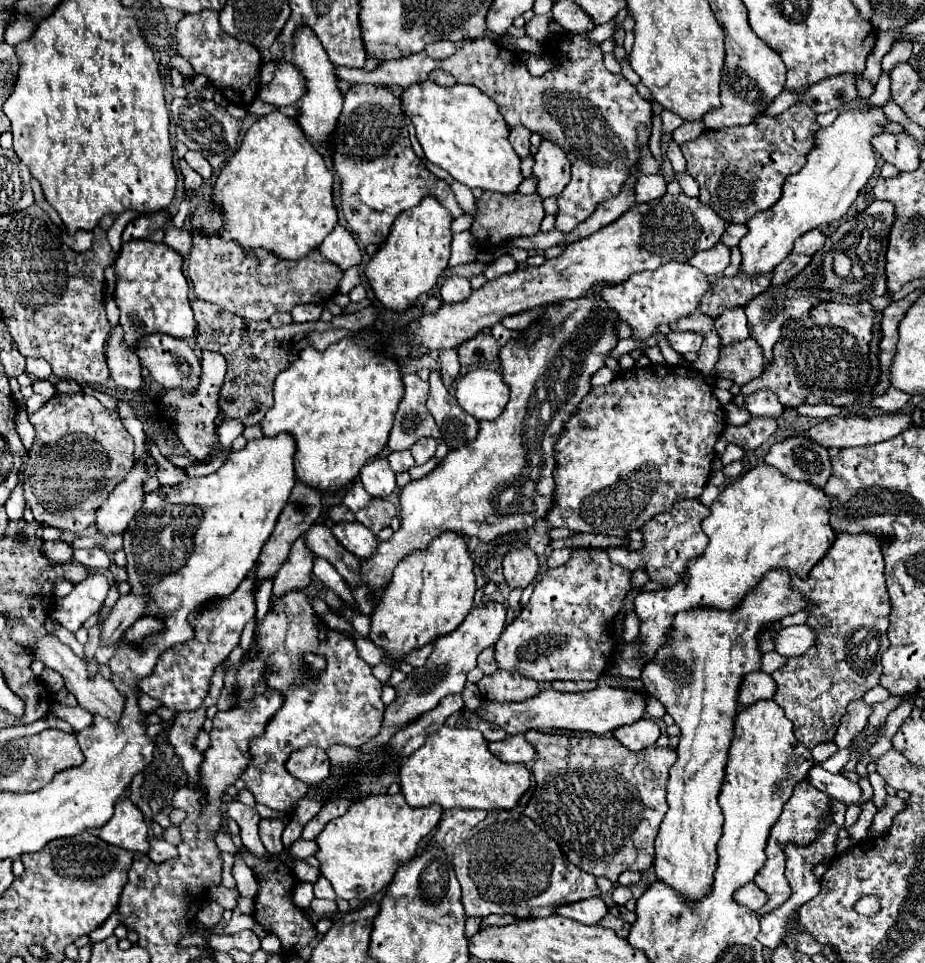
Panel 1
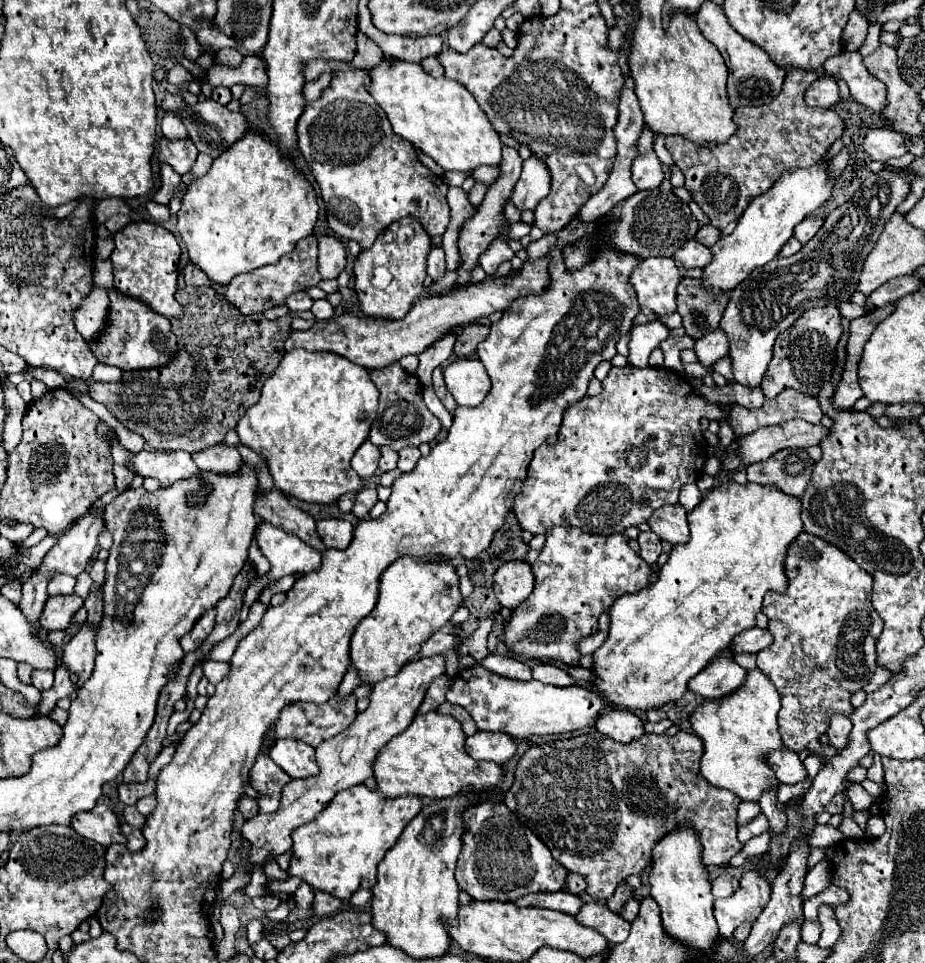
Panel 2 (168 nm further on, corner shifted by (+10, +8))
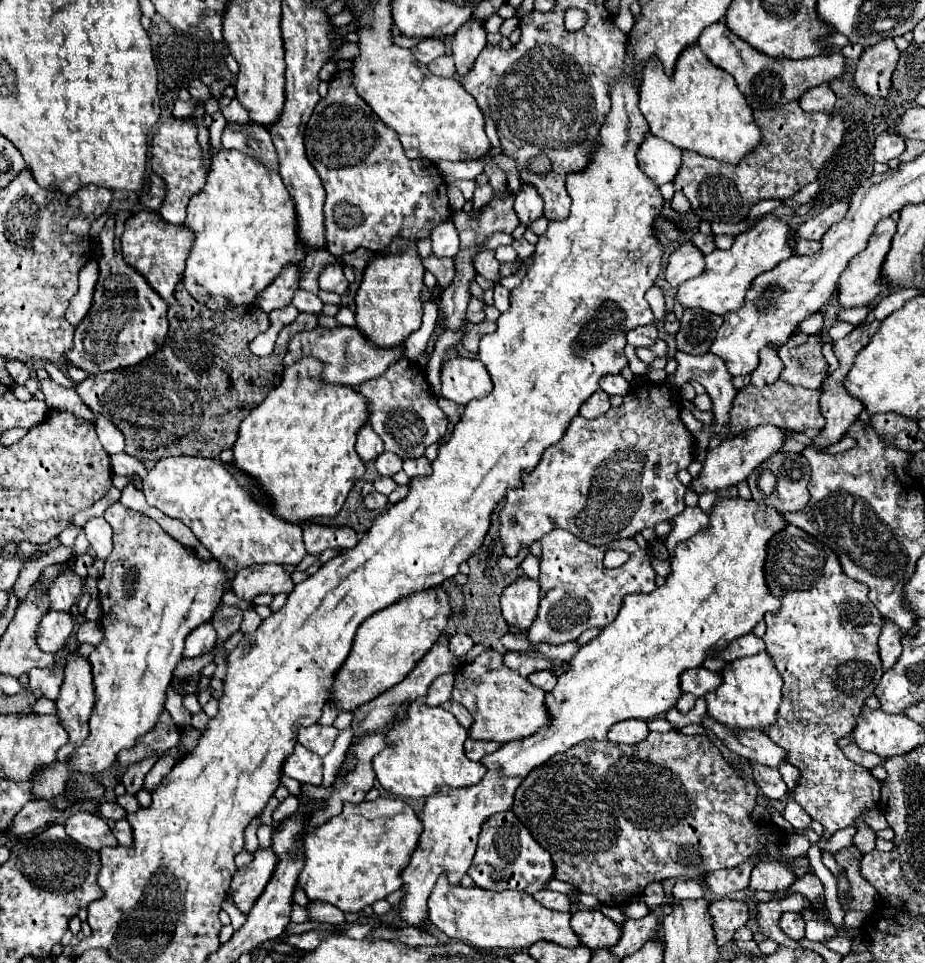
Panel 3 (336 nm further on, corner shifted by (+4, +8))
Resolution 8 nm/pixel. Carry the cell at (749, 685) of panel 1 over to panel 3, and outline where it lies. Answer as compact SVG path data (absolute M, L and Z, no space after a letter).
M702 667L688 669L680 675L680 689L684 693L692 693L694 697L702 697L710 691L714 691L720 685L720 675L706 671Z

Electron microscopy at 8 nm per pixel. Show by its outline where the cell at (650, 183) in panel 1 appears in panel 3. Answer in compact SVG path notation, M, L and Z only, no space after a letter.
M648 135L646 141L638 149L638 165L640 169L660 187L670 183L680 169L682 151L672 147L668 141L662 141L654 135Z

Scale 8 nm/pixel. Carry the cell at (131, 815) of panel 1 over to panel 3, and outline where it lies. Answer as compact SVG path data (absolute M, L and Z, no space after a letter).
M74 813L66 819L66 833L80 845L88 847L88 849L94 849L94 851L100 851L102 847L114 847L118 845L116 843L116 837L112 835L108 823L98 817L98 815L92 815L92 813Z

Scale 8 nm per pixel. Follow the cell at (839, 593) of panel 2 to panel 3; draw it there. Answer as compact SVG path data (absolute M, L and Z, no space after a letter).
M788 523L788 527L778 531L768 541L766 553L766 585L770 593L780 599L780 609L764 615L766 633L762 641L766 643L766 651L774 663L780 665L784 687L776 723L774 727L766 727L764 733L786 751L786 761L800 771L794 799L814 821L822 823L824 837L830 837L836 831L854 825L864 811L876 807L880 801L880 783L870 771L864 771L864 767L856 767L856 763L848 761L836 741L852 731L854 717L860 715L864 701L874 695L874 689L884 673L878 655L882 617L868 599L868 587L848 579L842 573L836 553L798 527Z

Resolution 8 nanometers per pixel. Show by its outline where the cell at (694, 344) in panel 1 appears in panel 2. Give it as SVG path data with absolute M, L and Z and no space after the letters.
M650 321L646 325L638 325L632 329L632 339L629 342L628 361L634 367L646 367L652 349L656 349L662 341L666 341L670 329L660 321Z

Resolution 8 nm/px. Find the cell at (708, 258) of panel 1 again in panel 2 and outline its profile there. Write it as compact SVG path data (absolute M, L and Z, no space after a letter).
M690 239L682 249L678 249L678 255L674 253L674 259L686 269L690 267L706 267L712 259L712 251L702 245L698 239Z

